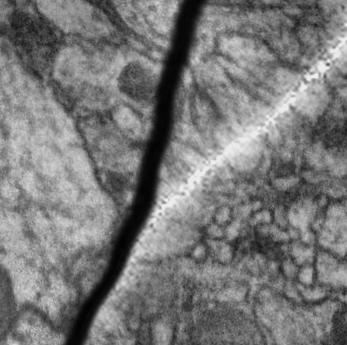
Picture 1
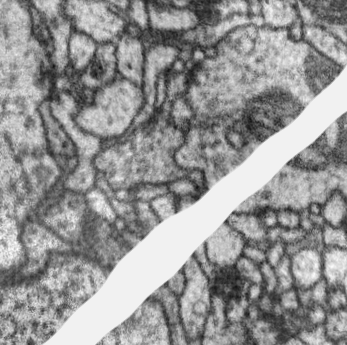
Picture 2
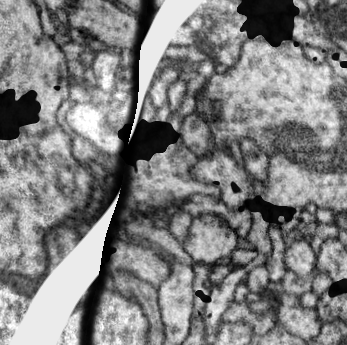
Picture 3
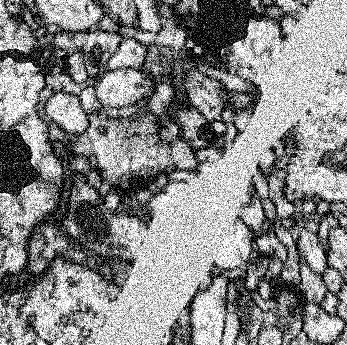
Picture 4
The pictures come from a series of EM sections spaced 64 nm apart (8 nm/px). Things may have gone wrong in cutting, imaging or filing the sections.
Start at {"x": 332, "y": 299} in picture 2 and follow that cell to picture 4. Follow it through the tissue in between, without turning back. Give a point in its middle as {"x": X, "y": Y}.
{"x": 334, "y": 280}

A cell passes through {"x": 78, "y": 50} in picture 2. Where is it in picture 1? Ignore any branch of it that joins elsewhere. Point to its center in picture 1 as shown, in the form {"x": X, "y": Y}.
{"x": 131, "y": 125}

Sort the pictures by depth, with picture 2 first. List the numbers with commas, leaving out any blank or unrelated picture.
2, 3, 4, 1

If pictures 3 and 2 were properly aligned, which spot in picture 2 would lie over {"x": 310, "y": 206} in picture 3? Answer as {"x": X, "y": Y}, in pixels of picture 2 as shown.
{"x": 314, "y": 203}

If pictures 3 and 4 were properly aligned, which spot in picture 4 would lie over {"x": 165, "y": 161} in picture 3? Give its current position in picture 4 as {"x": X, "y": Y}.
{"x": 148, "y": 139}

